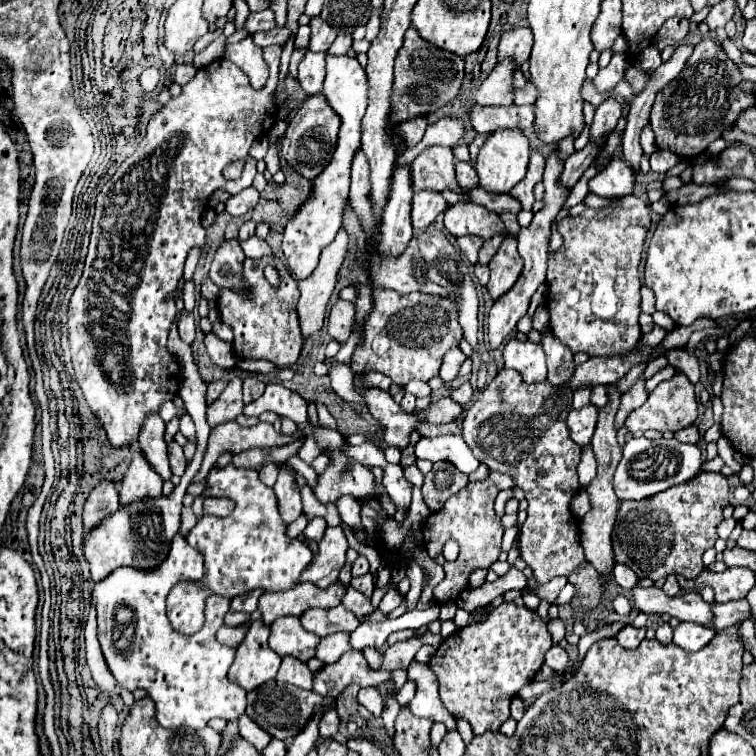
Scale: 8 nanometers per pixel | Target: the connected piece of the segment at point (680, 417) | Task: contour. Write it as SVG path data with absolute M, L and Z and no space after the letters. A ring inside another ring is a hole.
M676 373L672 379L668 381L662 381L648 397L648 401L640 407L640 409L634 409L628 419L626 419L626 427L630 433L636 433L636 431L658 431L658 433L664 433L664 431L678 431L678 429L684 429L688 425L692 425L698 417L698 403L696 403L696 393L694 393L694 385L688 381L688 377L684 377L684 373Z

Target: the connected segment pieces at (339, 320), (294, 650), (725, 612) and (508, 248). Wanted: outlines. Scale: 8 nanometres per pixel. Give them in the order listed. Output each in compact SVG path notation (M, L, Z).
M338 299L330 311L330 317L328 317L328 335L332 339L336 339L340 345L346 343L350 331L352 331L352 325L354 325L354 317L356 315L356 309L352 303L348 301L342 301Z
M282 617L276 619L272 625L272 633L270 633L270 647L280 655L292 655L300 661L308 661L314 657L316 647L320 643L320 637L306 631L300 625L298 617Z
M746 599L728 601L728 603L712 603L712 629L720 631L728 625L736 625L744 619L750 619L750 605Z
M506 237L488 267L490 267L488 293L492 299L498 299L500 295L512 289L512 285L518 281L522 273L522 259L516 251L516 239Z

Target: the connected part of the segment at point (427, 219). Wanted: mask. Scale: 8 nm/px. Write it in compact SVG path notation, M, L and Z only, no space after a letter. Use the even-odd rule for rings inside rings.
M420 191L414 195L412 201L412 225L414 231L420 233L424 231L444 209L448 207L446 199L438 191Z

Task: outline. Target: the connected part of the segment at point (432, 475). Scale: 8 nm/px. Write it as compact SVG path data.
M448 463L432 465L430 473L424 475L424 485L422 485L424 503L428 505L430 513L440 511L444 503L452 495L456 495L466 483L468 483L468 475L460 473L458 469L452 469L452 465Z

